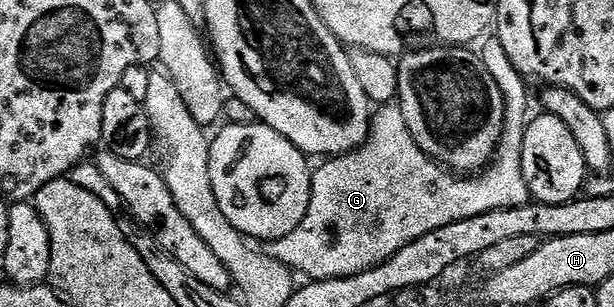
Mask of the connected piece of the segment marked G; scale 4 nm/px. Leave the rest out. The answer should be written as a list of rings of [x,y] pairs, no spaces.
[[[488,38],[483,40],[484,48],[479,48],[478,54],[486,69],[490,69],[490,77],[494,77],[502,93],[504,128],[496,153],[483,170],[461,177],[437,163],[414,141],[402,117],[399,102],[381,103],[373,110],[372,123],[368,126],[368,140],[361,147],[349,151],[347,155],[329,158],[321,162],[324,164],[320,168],[317,166],[313,170],[310,205],[306,209],[306,217],[302,217],[302,225],[298,225],[298,229],[294,229],[294,233],[290,233],[285,239],[267,242],[265,254],[284,263],[293,272],[301,271],[308,275],[304,277],[312,281],[350,277],[368,271],[379,263],[385,263],[390,257],[394,257],[394,253],[398,253],[398,249],[410,245],[410,241],[418,241],[418,237],[426,237],[426,233],[434,233],[434,229],[442,229],[442,225],[454,225],[454,221],[466,221],[470,217],[478,217],[478,213],[490,213],[494,209],[517,207],[529,202],[526,177],[522,173],[522,122],[520,123],[520,107],[528,103],[529,84],[525,76],[514,69],[510,57],[506,57],[506,49],[502,49],[500,40]]]

